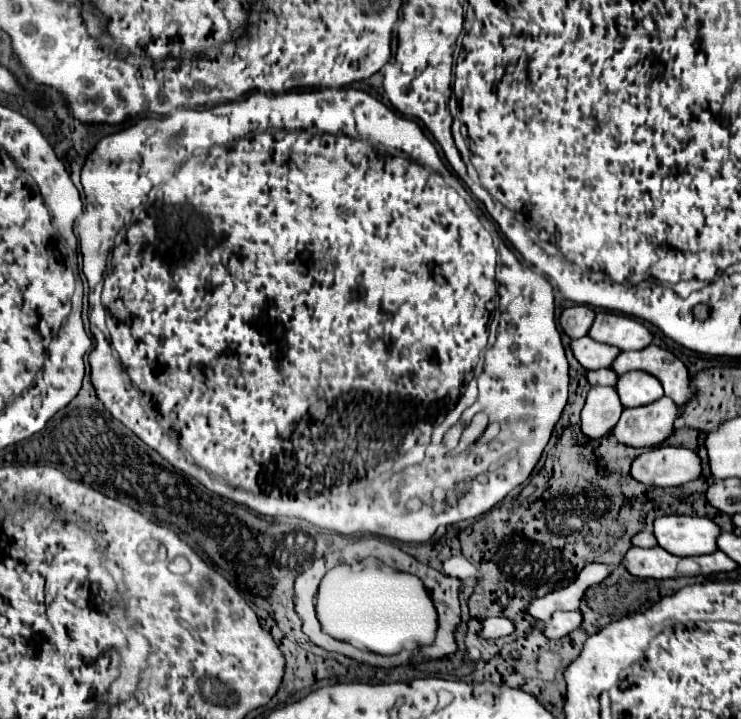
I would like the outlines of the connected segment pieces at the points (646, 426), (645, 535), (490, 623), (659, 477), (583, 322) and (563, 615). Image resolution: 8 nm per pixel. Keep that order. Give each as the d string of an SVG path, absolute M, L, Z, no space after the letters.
M664 396L640 408L626 408L616 428L612 428L612 434L620 444L652 448L672 434L676 418L678 406Z
M638 532L636 536L632 536L632 546L640 546L640 548L654 548L656 546L656 538L652 536L652 532Z
M486 618L482 622L482 630L478 632L482 640L496 640L508 634L512 634L512 624L510 620L502 620L502 618Z
M680 446L652 448L632 462L630 476L642 484L680 486L700 476L700 458L696 452Z
M570 306L560 314L560 326L566 336L570 338L582 338L586 336L588 328L592 326L594 312L588 306Z
M578 610L574 612L554 612L552 618L544 624L544 636L550 640L558 640L572 630L576 630L582 622L582 614Z

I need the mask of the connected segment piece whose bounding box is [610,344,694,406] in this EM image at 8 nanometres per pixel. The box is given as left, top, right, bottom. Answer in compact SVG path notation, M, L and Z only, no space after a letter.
M654 344L636 352L620 352L610 368L616 374L626 374L630 370L642 370L652 374L664 386L664 394L676 400L678 406L684 406L694 392L686 366L672 352Z

